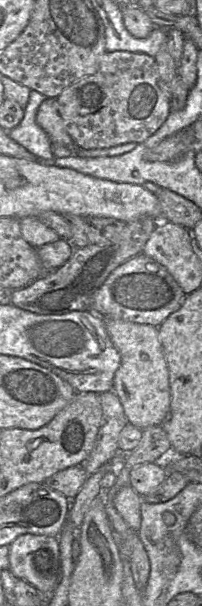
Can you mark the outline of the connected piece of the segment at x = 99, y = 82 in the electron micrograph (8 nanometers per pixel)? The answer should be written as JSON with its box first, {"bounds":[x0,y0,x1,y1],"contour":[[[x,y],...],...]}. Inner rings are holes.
{"bounds":[56,51,171,149],"contour":[[[129,51],[106,52],[95,74],[75,81],[56,99],[67,133],[82,149],[143,143],[156,133],[171,112],[170,97],[158,85],[155,58]]]}

